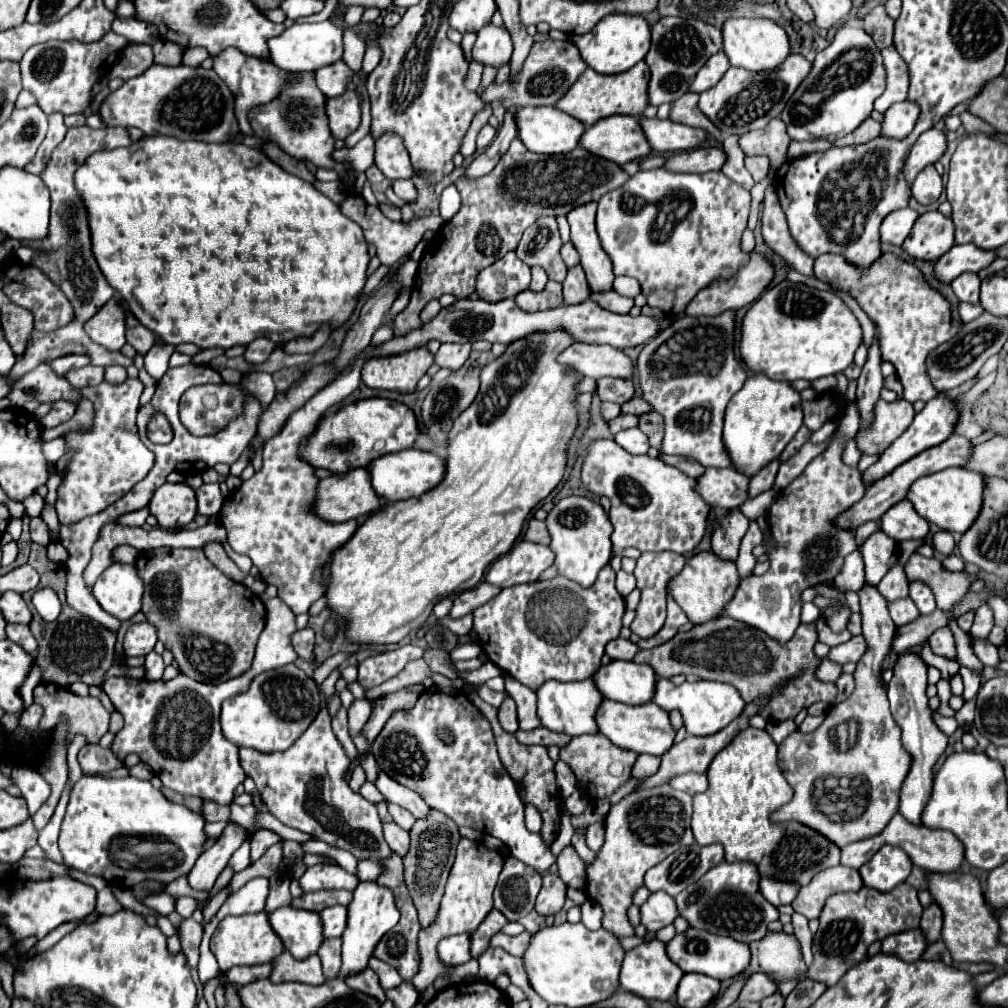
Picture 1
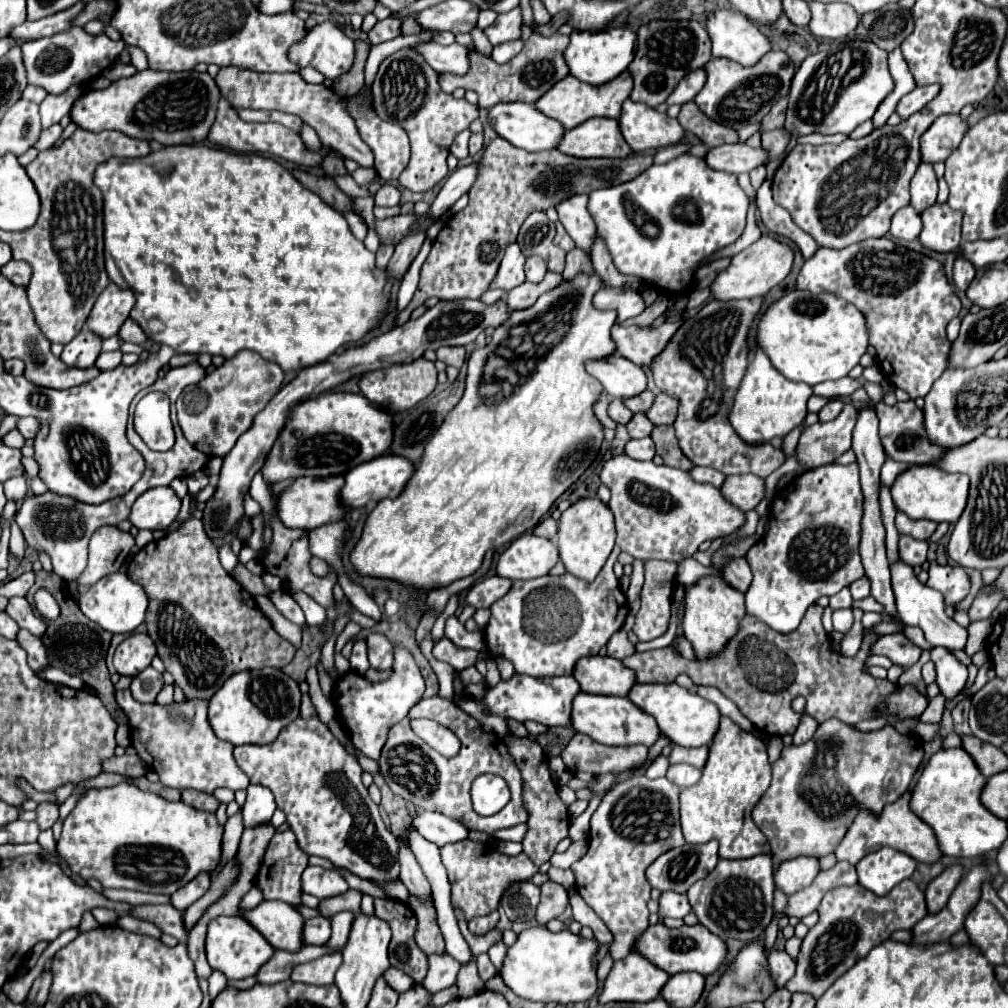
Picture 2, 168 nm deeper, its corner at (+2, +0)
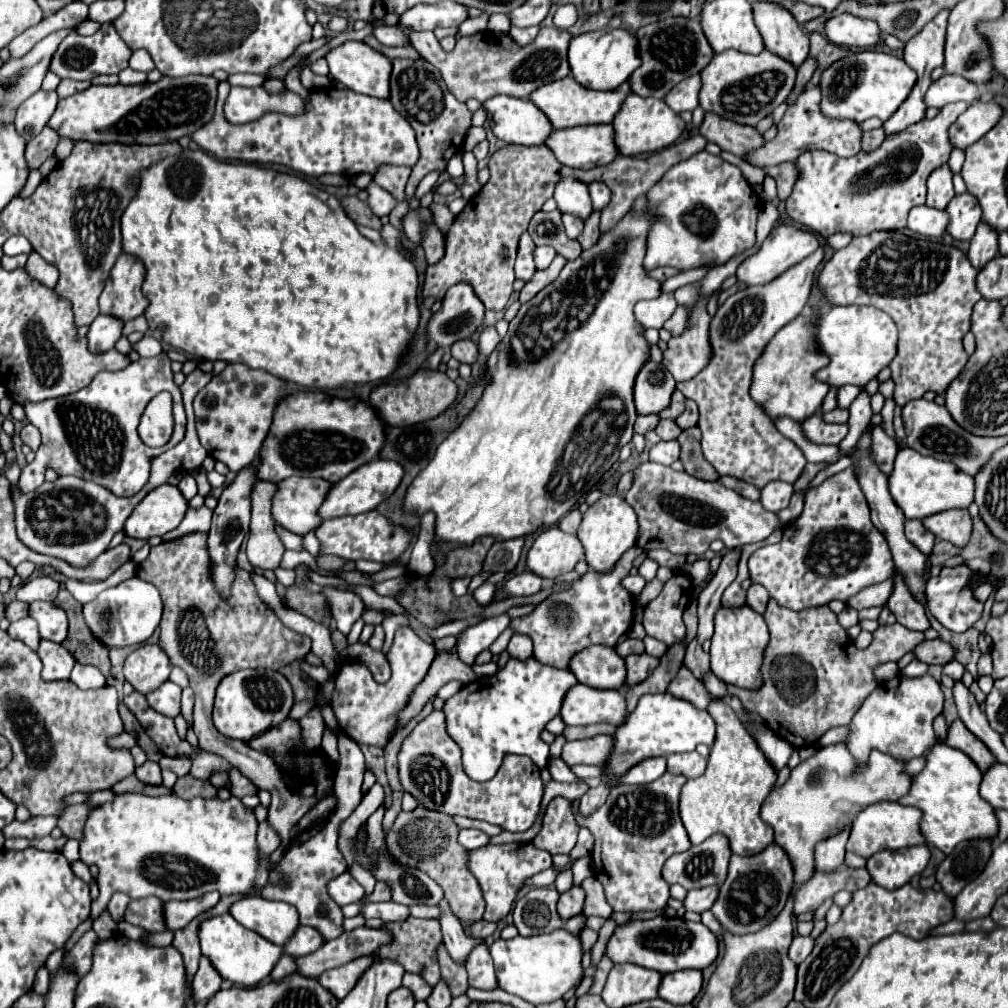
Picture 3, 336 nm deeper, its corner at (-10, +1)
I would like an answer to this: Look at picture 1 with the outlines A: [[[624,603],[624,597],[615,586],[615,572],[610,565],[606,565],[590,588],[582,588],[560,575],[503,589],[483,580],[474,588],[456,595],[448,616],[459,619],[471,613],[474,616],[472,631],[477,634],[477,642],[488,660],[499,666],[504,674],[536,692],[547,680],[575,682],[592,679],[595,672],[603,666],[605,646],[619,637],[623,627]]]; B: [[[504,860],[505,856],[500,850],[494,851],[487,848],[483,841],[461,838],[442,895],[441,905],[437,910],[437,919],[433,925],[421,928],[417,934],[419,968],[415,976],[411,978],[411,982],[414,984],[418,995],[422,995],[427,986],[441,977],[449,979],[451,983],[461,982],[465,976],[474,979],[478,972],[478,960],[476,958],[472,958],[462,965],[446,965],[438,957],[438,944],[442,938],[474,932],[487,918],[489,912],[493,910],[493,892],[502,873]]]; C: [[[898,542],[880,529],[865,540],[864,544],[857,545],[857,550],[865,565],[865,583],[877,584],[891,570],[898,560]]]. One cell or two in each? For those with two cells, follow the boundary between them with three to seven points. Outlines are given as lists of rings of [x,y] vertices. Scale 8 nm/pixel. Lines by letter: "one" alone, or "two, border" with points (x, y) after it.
A: two, border (501, 589), (486, 601), (471, 613)
B: one
C: one

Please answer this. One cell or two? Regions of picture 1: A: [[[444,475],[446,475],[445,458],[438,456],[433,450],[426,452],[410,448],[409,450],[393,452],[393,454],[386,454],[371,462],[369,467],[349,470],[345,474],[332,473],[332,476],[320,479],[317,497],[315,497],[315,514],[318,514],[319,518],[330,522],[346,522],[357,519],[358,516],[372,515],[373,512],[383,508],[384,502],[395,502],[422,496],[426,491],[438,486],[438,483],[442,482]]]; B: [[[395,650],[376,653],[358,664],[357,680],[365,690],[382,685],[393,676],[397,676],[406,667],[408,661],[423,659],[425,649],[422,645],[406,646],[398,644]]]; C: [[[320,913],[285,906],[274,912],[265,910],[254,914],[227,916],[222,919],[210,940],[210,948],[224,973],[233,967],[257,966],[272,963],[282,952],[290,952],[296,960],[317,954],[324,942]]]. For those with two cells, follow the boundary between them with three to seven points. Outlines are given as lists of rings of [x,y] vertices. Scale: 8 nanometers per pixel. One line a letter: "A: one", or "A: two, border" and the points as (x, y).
A: two, border (368, 467), (371, 486), (375, 493), (384, 501)
B: one
C: two, border (268, 913), (269, 924), (281, 940), (285, 950)

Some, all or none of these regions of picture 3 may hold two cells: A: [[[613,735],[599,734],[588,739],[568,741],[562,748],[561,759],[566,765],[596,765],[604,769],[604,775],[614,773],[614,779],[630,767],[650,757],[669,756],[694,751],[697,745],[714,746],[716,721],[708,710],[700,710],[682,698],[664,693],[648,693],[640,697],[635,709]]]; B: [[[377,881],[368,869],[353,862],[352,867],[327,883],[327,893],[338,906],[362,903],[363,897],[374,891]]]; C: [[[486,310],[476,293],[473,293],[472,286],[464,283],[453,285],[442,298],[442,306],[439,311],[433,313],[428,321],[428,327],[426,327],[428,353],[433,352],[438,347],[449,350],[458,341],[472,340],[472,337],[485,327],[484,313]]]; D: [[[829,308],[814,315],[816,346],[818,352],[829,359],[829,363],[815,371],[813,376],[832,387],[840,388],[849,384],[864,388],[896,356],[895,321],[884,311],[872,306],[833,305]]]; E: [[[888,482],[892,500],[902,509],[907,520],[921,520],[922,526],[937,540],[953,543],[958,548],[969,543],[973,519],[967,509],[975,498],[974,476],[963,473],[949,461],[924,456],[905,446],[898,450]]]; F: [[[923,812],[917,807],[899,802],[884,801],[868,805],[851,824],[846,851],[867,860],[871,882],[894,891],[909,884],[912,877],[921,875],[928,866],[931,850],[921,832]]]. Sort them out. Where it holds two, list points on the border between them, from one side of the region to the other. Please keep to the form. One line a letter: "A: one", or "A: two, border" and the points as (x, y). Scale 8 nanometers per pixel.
A: two, border (613, 735), (613, 749), (604, 769)
B: two, border (348, 870), (362, 886), (365, 896)
C: one
D: one
E: two, border (966, 510), (950, 508), (947, 511), (931, 514), (920, 519)
F: two, border (927, 845), (920, 844), (897, 849), (884, 849), (866, 859)

